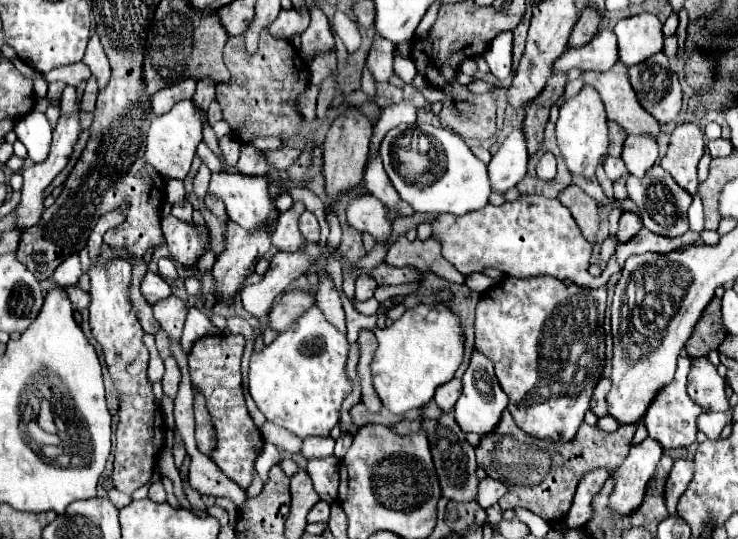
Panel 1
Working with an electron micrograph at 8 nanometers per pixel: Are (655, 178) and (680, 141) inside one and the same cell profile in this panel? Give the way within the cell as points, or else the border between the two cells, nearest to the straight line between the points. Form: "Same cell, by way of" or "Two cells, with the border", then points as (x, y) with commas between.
Two cells, with the border (660, 164), (660, 167), (665, 169), (665, 172), (668, 172), (669, 176), (672, 176), (672, 179), (682, 189), (685, 189), (693, 196)

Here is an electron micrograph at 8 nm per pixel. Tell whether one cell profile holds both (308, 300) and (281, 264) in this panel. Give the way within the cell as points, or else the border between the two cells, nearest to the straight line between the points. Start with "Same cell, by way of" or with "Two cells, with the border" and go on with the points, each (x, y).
Two cells, with the border (269, 326), (269, 314), (273, 304), (275, 304), (283, 292), (290, 289)

